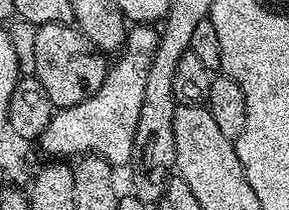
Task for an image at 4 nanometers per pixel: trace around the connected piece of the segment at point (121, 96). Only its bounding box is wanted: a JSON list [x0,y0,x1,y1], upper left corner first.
[38,24,159,167]

